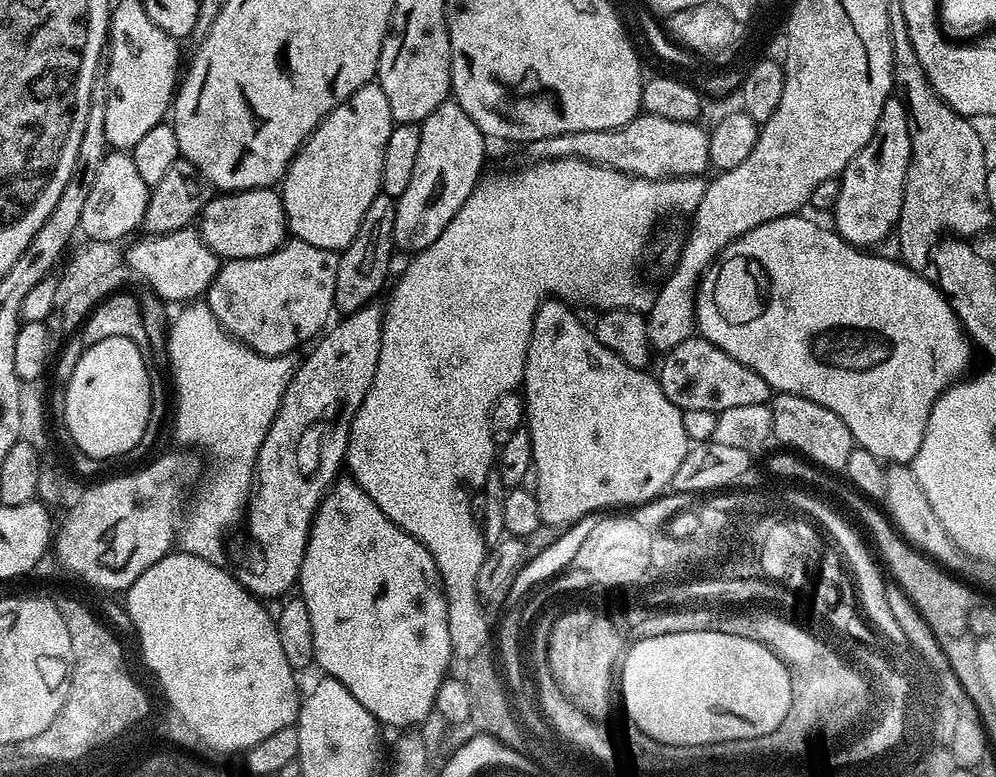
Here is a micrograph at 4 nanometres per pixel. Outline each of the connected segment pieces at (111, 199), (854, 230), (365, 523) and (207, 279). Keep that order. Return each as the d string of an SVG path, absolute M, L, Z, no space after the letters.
M124 150L109 151L94 174L94 186L90 186L90 194L82 206L80 232L88 240L98 242L120 242L123 236L131 237L131 232L144 223L149 191L150 186L142 182L131 155Z
M893 94L889 96L886 106L882 106L882 118L878 118L878 126L870 142L866 142L866 146L862 146L862 150L854 154L854 158L844 167L839 177L840 189L834 209L834 230L846 243L861 250L872 250L875 249L875 244L880 244L888 235L893 235L896 225L900 223L909 166L908 110L904 101Z
M351 478L337 479L324 495L324 501L318 506L316 517L312 520L312 529L308 531L308 541L300 567L298 596L306 602L306 610L310 610L310 626L314 626L315 663L318 668L320 664L321 670L324 671L321 673L325 677L342 682L342 686L346 686L346 690L350 690L350 694L354 694L354 698L358 698L358 702L362 702L362 706L366 706L366 710L370 710L372 717L381 725L389 724L392 728L400 728L396 730L408 730L413 726L420 726L416 724L422 723L428 715L430 717L433 715L438 686L442 686L442 682L449 675L448 667L451 669L454 664L444 583L440 580L438 566L426 550L426 546L422 546L422 542L403 532L397 524L390 522L390 518L386 518L386 514L378 510L370 494L362 491Z
M189 226L159 234L144 234L141 237L141 240L133 239L133 244L126 248L126 263L133 277L141 276L144 279L143 283L155 290L165 302L192 302L207 293L222 261L214 254L214 250L210 250L210 246L206 246L195 227Z

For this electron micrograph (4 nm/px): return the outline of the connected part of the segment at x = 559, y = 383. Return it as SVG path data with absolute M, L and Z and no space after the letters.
M555 298L543 300L538 306L532 323L522 385L526 427L532 443L534 480L536 476L534 491L538 502L538 514L543 523L563 524L565 526L571 526L575 520L580 520L583 516L590 515L591 512L600 512L603 508L616 508L619 504L639 506L660 496L671 485L674 474L678 471L678 465L682 463L682 458L686 458L690 447L686 429L682 426L684 414L678 406L674 406L674 402L670 402L670 398L666 398L666 394L662 394L659 379L653 373L651 376L651 371L635 368L626 362L622 362L622 358L618 358L618 354L614 354L614 350L602 346L602 342L598 342L595 331L589 325L587 328L568 308L571 307L565 301Z

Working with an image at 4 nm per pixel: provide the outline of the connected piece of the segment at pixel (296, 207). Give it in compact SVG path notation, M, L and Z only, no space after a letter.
M373 82L367 84L365 88L358 89L349 100L344 100L312 131L311 136L305 140L300 151L296 153L296 156L288 164L288 171L285 172L283 181L278 188L282 202L284 203L284 209L286 210L288 231L295 239L301 240L302 242L310 242L310 246L325 248L334 253L339 253L341 250L347 248L350 241L354 238L354 234L358 234L358 226L362 226L362 214L366 214L366 209L370 207L370 202L374 202L374 198L381 195L382 154L386 154L386 142L390 138L393 127L394 121L390 114L390 102L386 102L386 94L382 94L379 83Z

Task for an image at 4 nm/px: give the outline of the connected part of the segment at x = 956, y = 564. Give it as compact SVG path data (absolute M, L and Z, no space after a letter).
M906 464L891 465L885 471L886 494L883 503L886 507L887 515L890 517L895 529L912 545L913 548L923 552L925 556L931 556L937 564L956 574L964 574L970 565L969 557L960 551L960 547L953 542L950 534L938 522L938 514L934 514L934 506L930 506L930 498L922 490L918 478L913 474L911 467Z

